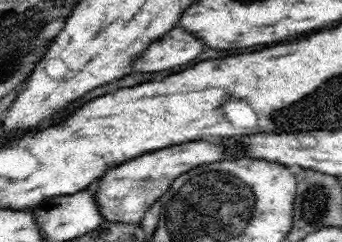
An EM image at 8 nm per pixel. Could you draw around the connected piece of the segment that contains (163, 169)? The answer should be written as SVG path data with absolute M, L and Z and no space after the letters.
M194 141L184 145L172 145L168 149L158 149L154 153L146 153L142 157L136 157L134 161L126 161L118 165L118 169L110 169L106 177L98 181L96 189L96 202L100 207L100 214L107 223L134 223L140 224L144 214L161 195L164 195L172 181L180 175L190 171L198 165L208 165L214 161L234 159L236 153L230 145L216 145L208 141Z

